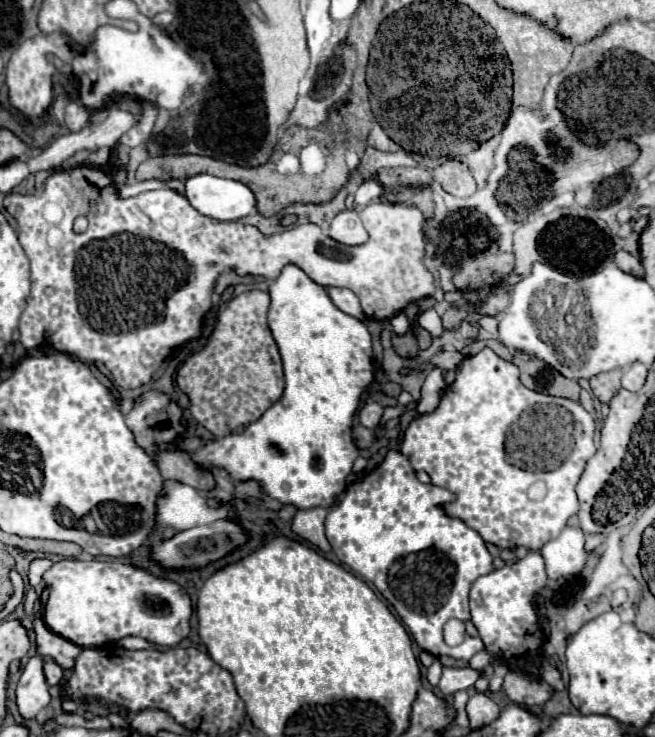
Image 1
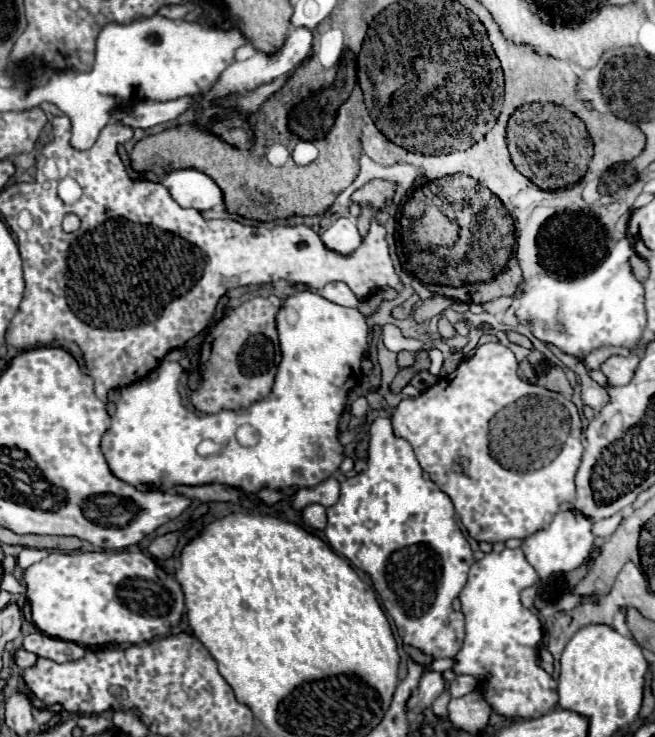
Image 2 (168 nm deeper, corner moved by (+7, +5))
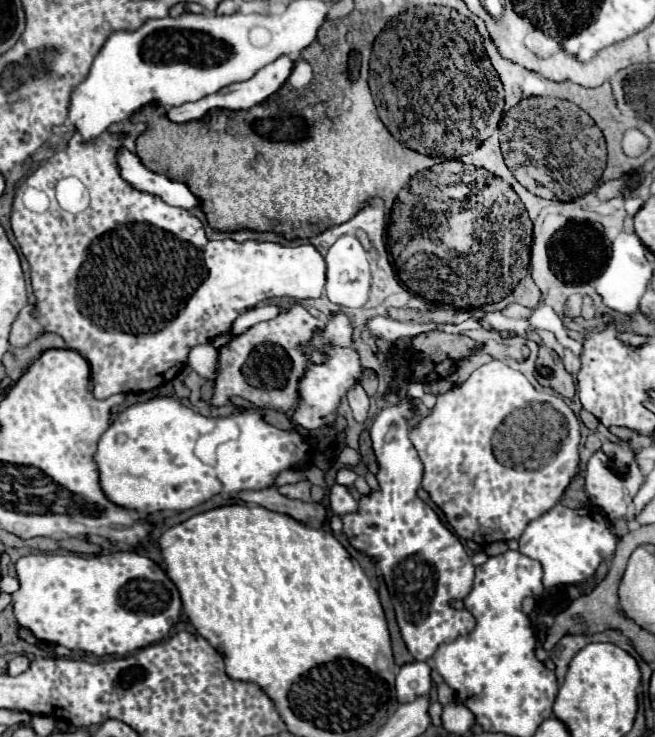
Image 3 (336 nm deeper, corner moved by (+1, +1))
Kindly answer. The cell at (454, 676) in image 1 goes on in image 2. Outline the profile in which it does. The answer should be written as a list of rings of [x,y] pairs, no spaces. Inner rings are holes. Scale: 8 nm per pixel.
[[[427,670],[419,682],[419,688],[417,688],[417,694],[411,696],[411,704],[413,706],[407,706],[409,710],[415,710],[415,712],[423,712],[427,706],[433,704],[433,700],[445,690],[447,682],[443,678],[441,672],[435,672],[435,670]]]

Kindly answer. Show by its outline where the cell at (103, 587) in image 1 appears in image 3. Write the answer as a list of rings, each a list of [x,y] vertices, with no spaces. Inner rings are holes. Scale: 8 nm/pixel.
[[[59,550],[54,553],[29,554],[15,562],[19,590],[13,594],[13,614],[19,626],[31,630],[37,640],[81,650],[95,656],[125,656],[153,642],[163,640],[177,624],[181,598],[165,570],[136,551],[83,555]]]

